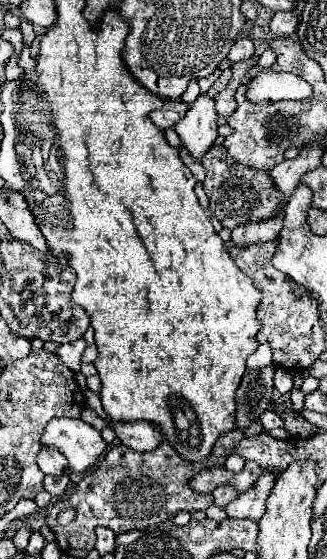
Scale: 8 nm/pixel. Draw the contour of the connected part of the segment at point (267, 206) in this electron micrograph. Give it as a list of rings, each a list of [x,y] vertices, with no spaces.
[[[212,147],[202,161],[206,171],[204,191],[210,199],[212,215],[228,229],[246,225],[250,221],[266,221],[276,217],[278,209],[286,203],[286,195],[274,185],[274,179],[266,171],[258,171],[230,159],[230,155],[226,153],[228,151],[224,151],[222,147]]]

